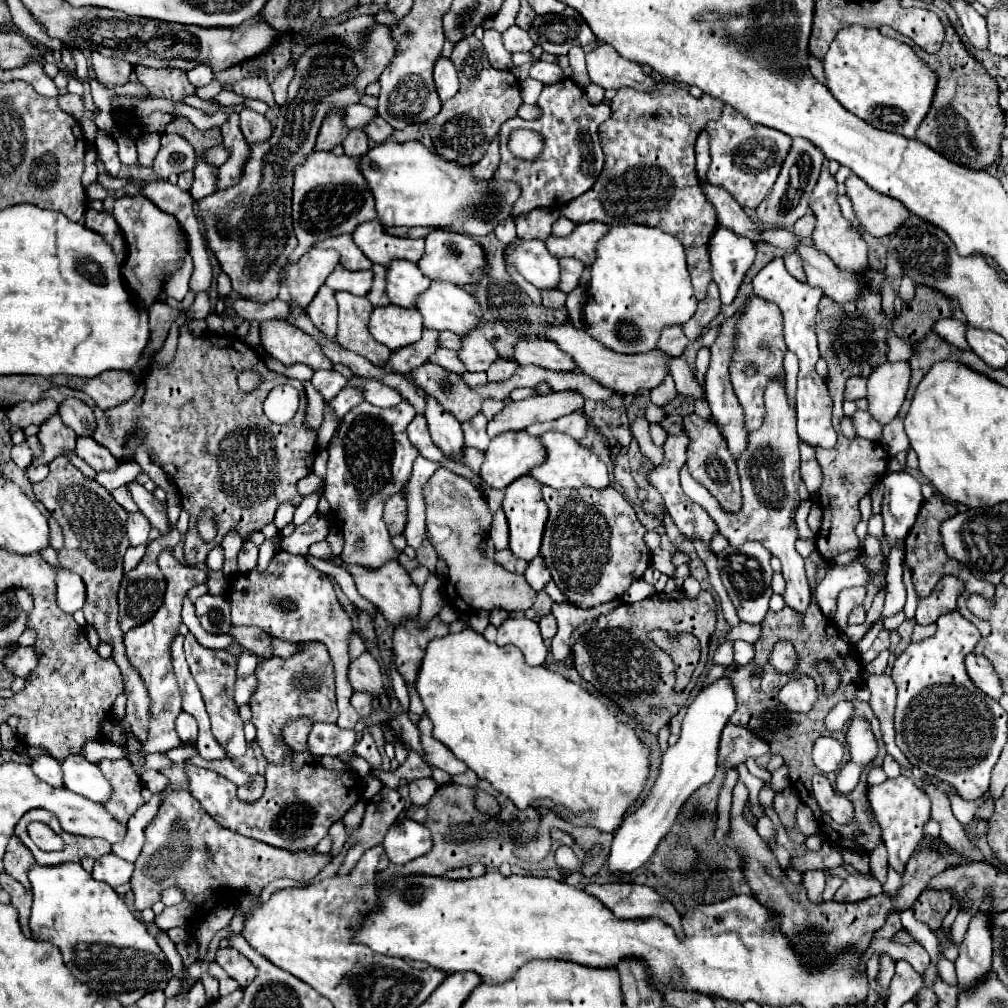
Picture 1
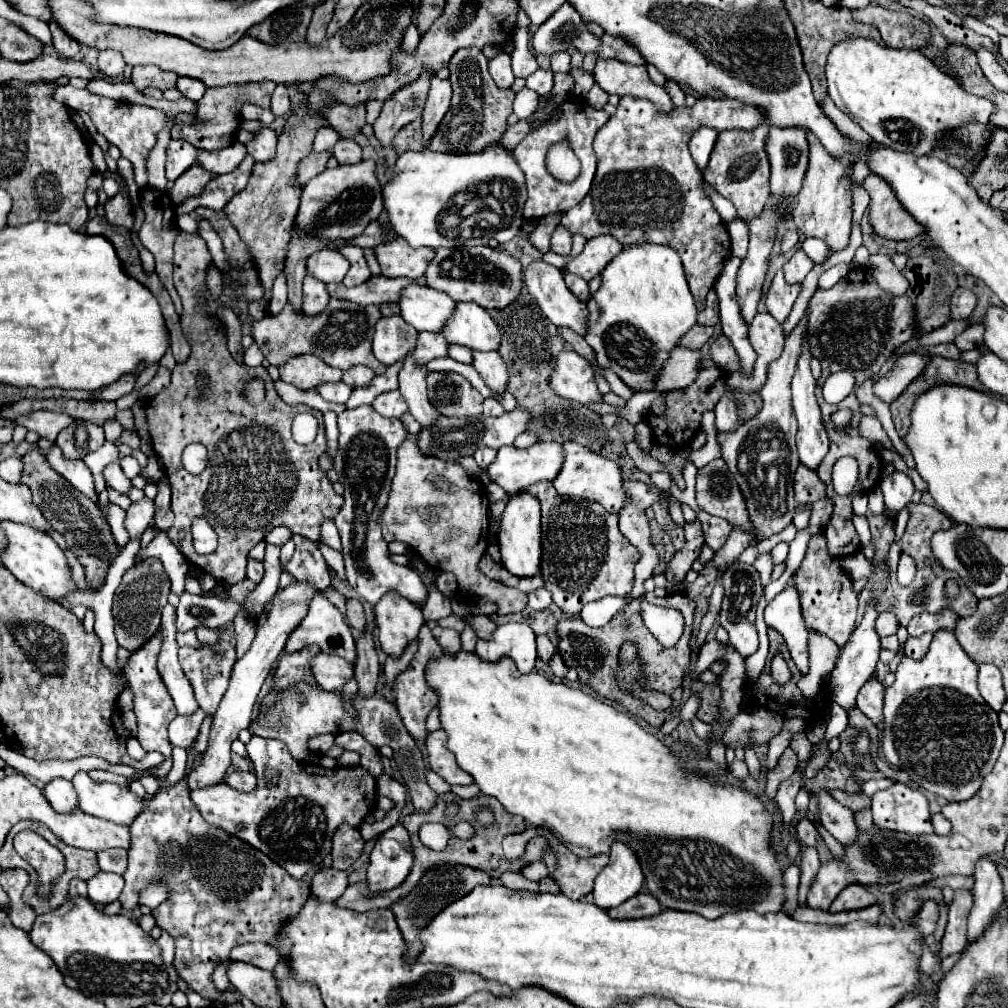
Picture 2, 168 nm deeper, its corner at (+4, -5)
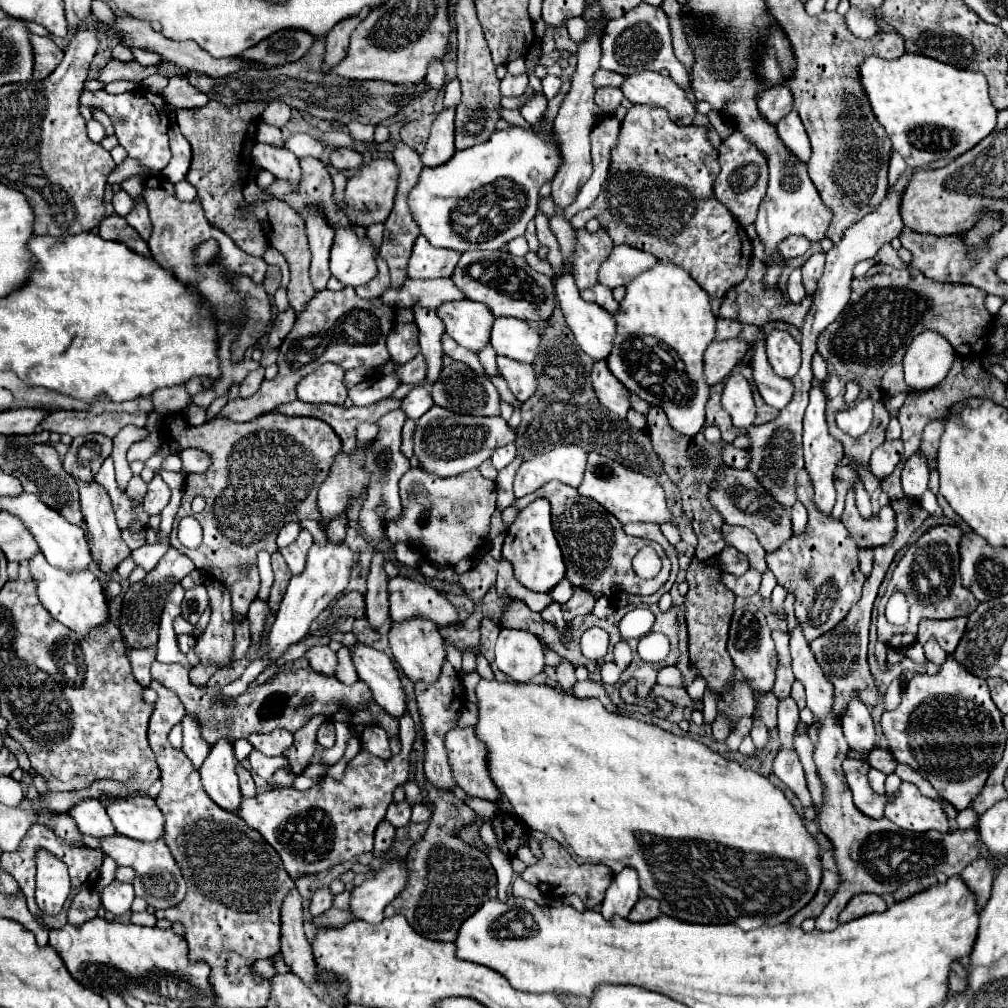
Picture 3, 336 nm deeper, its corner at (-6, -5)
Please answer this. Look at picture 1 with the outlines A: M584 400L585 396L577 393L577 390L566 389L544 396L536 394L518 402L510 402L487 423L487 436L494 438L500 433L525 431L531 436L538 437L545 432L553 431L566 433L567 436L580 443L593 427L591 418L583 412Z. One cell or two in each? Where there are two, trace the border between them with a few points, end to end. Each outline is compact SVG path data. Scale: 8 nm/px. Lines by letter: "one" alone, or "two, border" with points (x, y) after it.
A: two, border (582, 411), (576, 410), (555, 419), (533, 422), (526, 430)

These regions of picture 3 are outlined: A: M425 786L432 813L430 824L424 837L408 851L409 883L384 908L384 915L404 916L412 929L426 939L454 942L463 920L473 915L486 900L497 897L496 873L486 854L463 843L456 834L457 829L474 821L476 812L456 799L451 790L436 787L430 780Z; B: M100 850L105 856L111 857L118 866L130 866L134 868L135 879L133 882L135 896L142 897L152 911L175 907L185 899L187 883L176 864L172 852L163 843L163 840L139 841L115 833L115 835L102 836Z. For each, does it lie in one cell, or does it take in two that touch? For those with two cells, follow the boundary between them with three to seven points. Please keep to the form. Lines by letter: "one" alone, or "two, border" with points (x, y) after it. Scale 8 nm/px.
A: one
B: one

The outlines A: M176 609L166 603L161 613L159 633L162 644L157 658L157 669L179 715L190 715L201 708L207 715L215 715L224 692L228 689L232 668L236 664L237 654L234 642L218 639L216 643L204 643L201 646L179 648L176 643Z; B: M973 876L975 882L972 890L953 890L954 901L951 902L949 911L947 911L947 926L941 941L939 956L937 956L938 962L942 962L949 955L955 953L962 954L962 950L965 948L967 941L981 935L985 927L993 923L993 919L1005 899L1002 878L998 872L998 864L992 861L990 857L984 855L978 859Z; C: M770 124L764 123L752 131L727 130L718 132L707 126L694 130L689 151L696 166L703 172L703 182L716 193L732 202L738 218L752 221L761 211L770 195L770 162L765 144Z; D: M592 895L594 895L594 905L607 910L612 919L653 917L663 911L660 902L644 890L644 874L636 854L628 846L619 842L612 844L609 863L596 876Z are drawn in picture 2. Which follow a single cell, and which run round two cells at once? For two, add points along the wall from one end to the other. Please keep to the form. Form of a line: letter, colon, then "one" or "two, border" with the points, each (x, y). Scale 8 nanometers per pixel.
A: two, border (179, 648), (178, 661), (187, 681), (192, 687), (192, 693), (199, 707)
B: two, border (972, 890), (973, 901), (967, 916), (966, 925), (966, 936), (969, 939)
C: two, border (719, 132), (711, 152), (703, 171)
D: two, border (643, 889), (625, 900), (607, 910)

